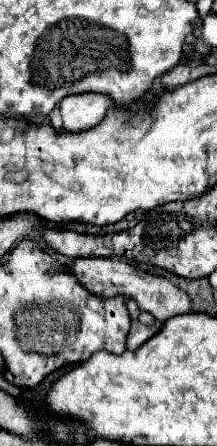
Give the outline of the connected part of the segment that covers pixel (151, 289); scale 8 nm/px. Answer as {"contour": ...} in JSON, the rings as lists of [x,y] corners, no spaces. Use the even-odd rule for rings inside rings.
{"contour":[[[82,257],[76,259],[70,267],[70,273],[78,277],[78,281],[96,297],[104,297],[104,299],[112,299],[116,295],[122,295],[126,301],[134,299],[140,307],[140,311],[148,311],[152,313],[158,321],[166,321],[174,315],[182,315],[182,313],[190,313],[190,297],[180,291],[176,285],[172,285],[166,277],[156,277],[150,275],[138,267],[132,267],[124,261],[118,259],[106,259],[106,257]]]}

